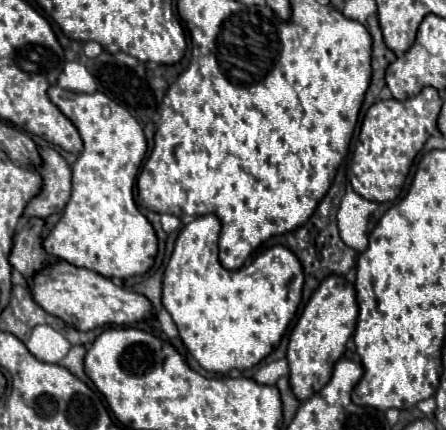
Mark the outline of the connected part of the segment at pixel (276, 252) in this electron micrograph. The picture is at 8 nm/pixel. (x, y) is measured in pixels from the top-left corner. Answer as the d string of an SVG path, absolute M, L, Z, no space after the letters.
M214 214L198 216L188 226L182 228L172 258L164 272L164 292L162 302L178 326L180 338L196 358L196 362L208 372L228 372L232 368L248 370L264 360L282 340L286 328L296 316L302 300L304 274L302 264L286 246L272 246L270 250L256 256L248 268L226 270L218 260L218 234L220 222Z

